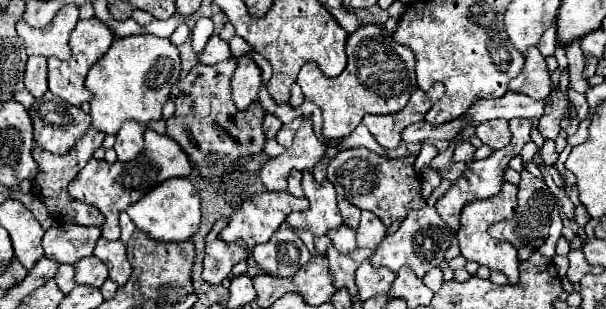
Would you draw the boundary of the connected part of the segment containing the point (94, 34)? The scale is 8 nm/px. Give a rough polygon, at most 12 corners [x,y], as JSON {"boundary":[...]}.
{"boundary":[[93,19],[71,31],[71,59],[49,63],[49,91],[71,105],[91,99],[85,77],[113,33]]}

